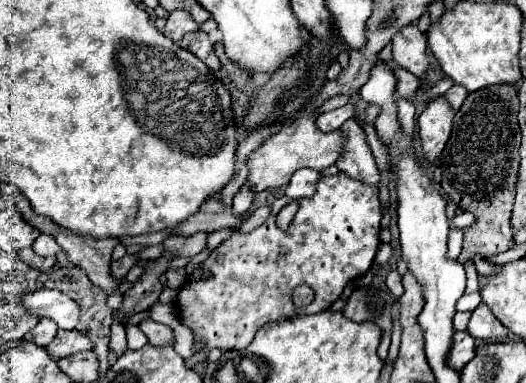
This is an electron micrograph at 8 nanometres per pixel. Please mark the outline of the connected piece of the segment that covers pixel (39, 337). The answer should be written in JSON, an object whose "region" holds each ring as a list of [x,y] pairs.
{"region":[[[39,318],[39,324],[31,332],[25,334],[25,340],[35,342],[37,346],[47,346],[55,338],[57,330],[59,328],[57,328],[57,324],[51,318]]]}

